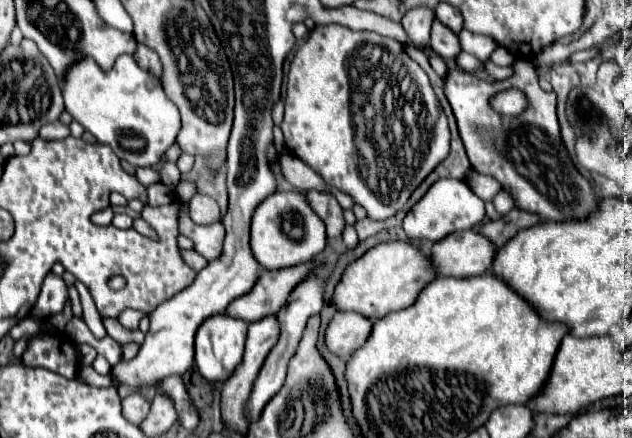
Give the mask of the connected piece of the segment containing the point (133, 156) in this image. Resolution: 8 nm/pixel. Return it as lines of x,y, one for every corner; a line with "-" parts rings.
130,54
120,56
108,72
90,58
80,60
66,72
62,94
72,118
98,142
108,144
120,160
136,168
156,166
180,132
178,108
164,94
160,80
142,70

